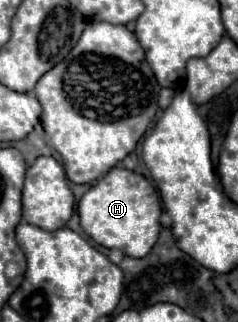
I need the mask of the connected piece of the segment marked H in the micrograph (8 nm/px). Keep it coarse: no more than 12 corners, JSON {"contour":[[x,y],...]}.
{"contour":[[111,168],[77,204],[105,248],[143,258],[161,232],[155,186]]}

